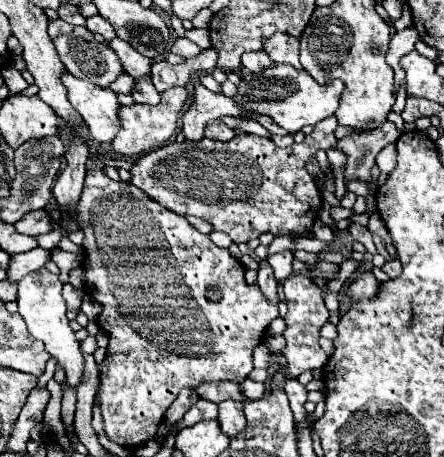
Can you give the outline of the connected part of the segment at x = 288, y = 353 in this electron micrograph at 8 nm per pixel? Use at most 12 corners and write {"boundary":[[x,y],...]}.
{"boundary":[[305,274],[283,282],[287,314],[281,364],[273,386],[305,370],[329,356],[319,330],[329,320],[321,288]]}

